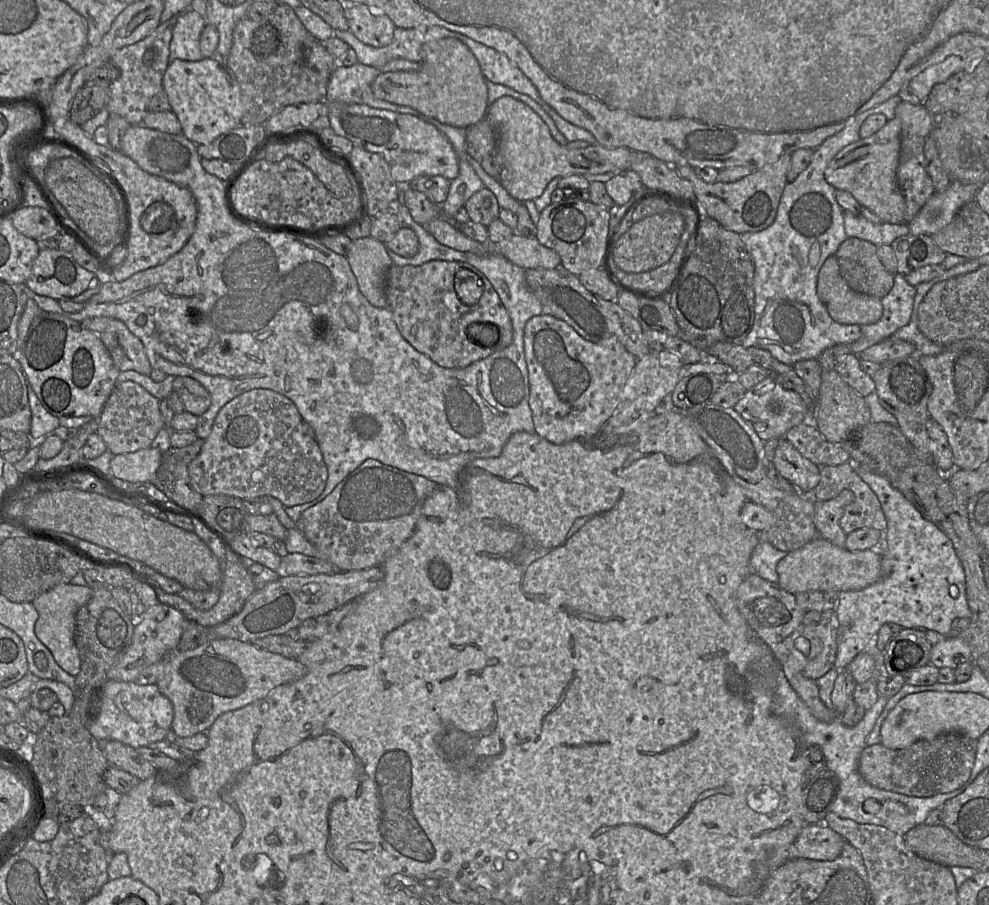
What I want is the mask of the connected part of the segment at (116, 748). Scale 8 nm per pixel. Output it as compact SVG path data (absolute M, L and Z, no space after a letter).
M116 740L101 743L109 766L115 766L145 780L159 774L159 770L144 759L135 748Z

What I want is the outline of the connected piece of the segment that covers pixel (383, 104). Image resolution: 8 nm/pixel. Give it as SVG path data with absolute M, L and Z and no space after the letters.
M356 63L349 67L337 65L330 75L324 102L345 104L369 104L383 110L404 112L422 120L422 114L407 107L380 100L374 97L371 86L380 75L376 67Z

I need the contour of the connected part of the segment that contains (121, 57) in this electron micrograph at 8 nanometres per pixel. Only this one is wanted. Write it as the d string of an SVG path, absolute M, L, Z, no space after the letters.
M178 15L171 17L143 40L117 50L111 63L120 70L120 76L110 85L106 108L110 114L123 117L130 125L143 123L150 99L162 90L162 79L168 67L169 47Z

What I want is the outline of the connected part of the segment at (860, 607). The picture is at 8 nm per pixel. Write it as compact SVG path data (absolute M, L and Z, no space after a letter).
M852 463L858 475L877 495L887 519L887 528L884 532L882 548L883 576L874 584L861 590L839 592L839 602L834 610L839 622L839 635L833 669L845 670L853 659L873 645L879 629L885 623L896 623L903 628L933 630L948 637L953 629L954 619L971 618L966 595L965 572L948 536L933 522L926 519L920 510L885 477L861 464Z

